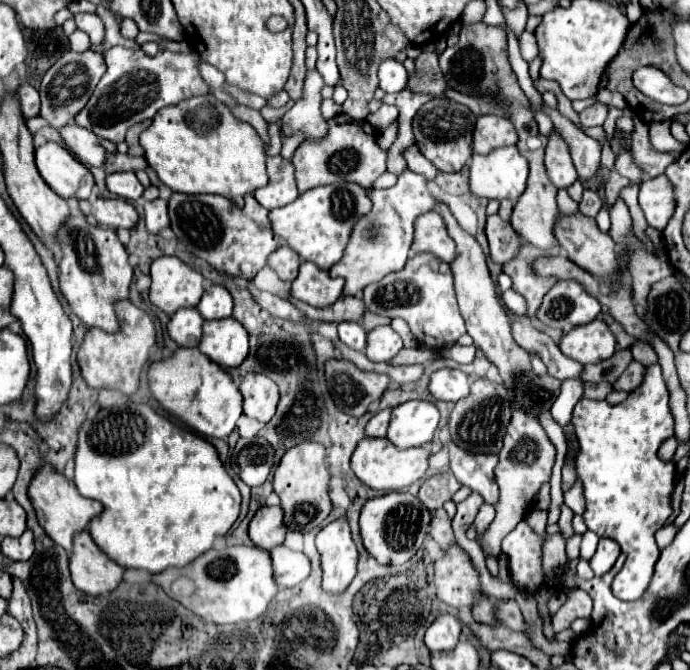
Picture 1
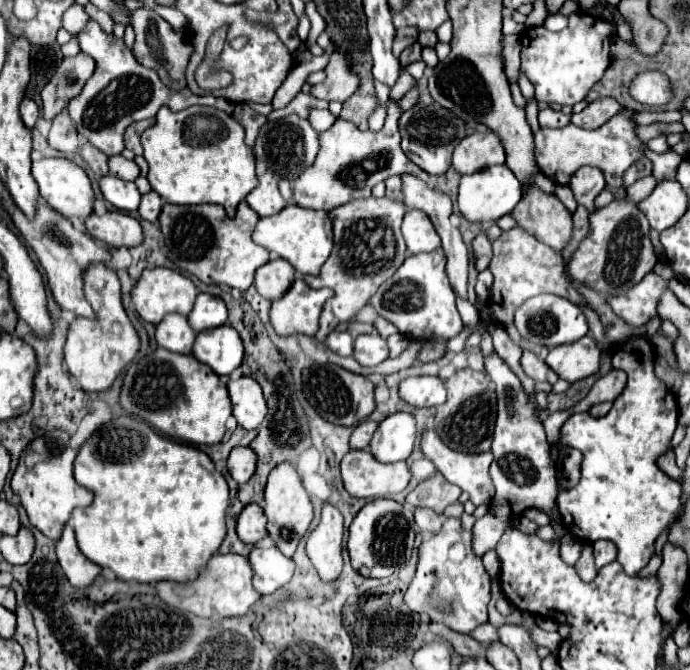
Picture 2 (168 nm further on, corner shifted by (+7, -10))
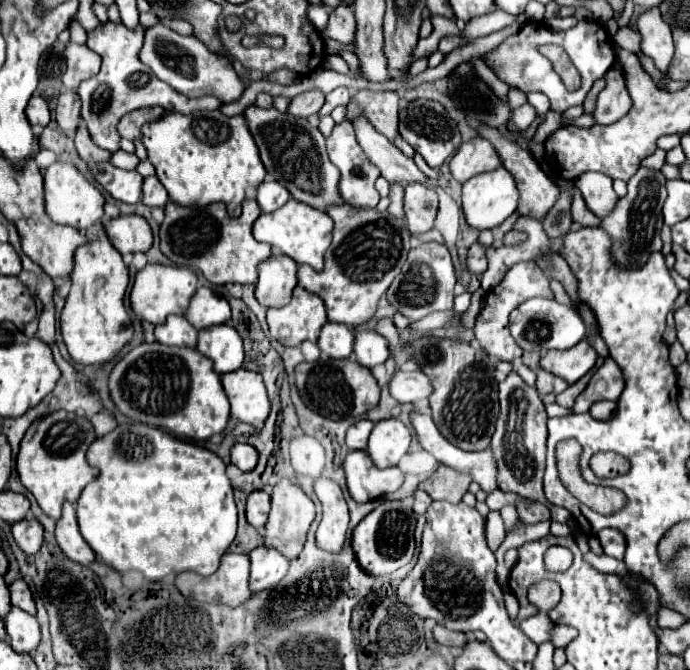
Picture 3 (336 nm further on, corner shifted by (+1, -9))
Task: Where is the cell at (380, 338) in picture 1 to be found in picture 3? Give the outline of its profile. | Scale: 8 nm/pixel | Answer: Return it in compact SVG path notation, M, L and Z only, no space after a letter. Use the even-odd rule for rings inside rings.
M358 331L354 339L354 355L360 365L372 369L388 359L388 341L376 331Z

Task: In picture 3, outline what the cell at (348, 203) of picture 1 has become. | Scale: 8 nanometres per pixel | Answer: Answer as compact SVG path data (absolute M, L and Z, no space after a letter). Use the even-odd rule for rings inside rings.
M290 199L286 205L282 205L274 213L262 213L256 219L252 231L254 231L256 241L270 243L274 247L274 251L286 253L298 265L306 263L318 271L324 265L324 253L332 241L332 227L334 227L334 223L328 217L328 213L314 209L306 203L298 203L296 199Z

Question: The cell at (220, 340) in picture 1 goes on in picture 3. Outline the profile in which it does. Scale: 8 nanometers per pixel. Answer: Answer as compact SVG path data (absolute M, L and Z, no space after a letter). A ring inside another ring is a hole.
M226 323L198 331L196 349L214 363L214 371L220 375L240 369L244 361L242 337Z

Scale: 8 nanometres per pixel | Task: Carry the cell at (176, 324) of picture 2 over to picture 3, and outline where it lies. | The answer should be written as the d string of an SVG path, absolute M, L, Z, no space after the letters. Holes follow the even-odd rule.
M170 315L166 323L156 325L154 329L156 339L162 345L176 345L176 347L196 347L198 331L186 321L184 315Z

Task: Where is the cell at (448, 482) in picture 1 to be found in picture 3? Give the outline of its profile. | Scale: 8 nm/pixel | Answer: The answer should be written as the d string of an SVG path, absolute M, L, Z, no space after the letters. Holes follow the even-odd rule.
M440 465L434 475L430 475L426 481L418 485L418 489L426 491L436 501L460 503L464 493L468 491L468 485L470 485L468 473L458 473L448 465Z

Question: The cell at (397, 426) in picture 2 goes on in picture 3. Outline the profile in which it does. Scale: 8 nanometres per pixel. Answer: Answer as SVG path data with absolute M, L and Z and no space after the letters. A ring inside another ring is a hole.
M398 419L378 421L370 433L366 453L378 469L398 465L402 455L408 451L410 437L410 429Z

